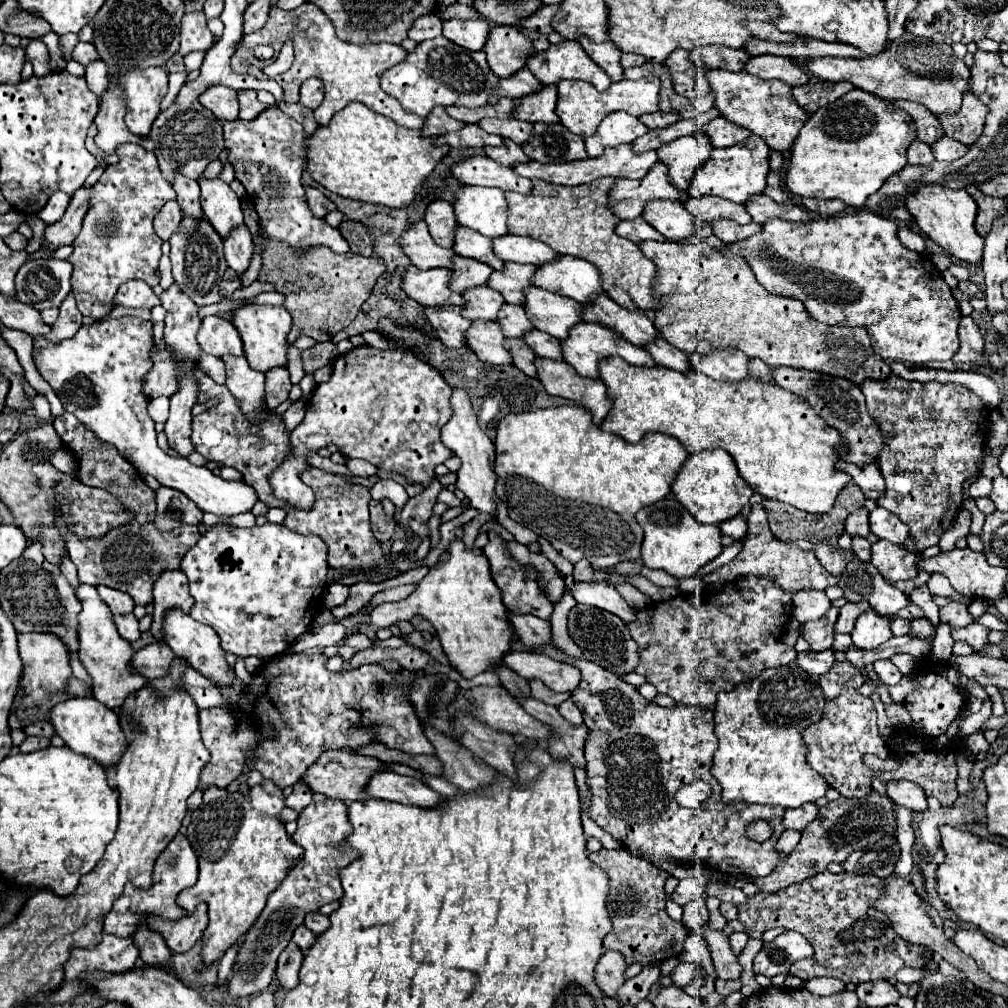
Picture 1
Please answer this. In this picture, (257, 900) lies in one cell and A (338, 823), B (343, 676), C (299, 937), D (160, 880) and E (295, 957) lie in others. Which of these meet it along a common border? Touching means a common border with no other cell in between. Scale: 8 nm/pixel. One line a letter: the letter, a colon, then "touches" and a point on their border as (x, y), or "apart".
A: touches (278, 885)
B: touches (274, 782)
C: apart
D: touches (197, 875)
E: apart

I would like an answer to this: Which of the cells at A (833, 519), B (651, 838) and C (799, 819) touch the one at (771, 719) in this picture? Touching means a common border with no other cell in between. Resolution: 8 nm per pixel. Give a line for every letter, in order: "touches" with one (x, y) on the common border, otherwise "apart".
A: apart
B: touches (719, 783)
C: touches (800, 805)

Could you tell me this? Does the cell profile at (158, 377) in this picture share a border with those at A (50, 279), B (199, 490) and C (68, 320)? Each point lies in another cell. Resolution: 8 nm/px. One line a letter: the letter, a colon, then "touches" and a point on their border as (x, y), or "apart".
A: apart
B: touches (147, 373)
C: apart

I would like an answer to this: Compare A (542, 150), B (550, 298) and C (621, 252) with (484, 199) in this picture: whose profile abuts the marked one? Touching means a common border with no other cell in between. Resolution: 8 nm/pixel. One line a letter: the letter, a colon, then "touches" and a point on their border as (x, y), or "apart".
A: apart
B: apart
C: touches (509, 211)

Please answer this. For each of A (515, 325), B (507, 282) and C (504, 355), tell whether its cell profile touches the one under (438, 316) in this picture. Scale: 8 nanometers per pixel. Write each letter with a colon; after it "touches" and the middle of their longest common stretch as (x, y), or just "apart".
A: apart
B: apart
C: touches (466, 332)

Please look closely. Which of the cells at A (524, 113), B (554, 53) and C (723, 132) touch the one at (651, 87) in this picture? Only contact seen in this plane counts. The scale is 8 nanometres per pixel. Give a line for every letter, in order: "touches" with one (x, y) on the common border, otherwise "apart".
A: touches (556, 104)
B: touches (586, 81)
C: apart

